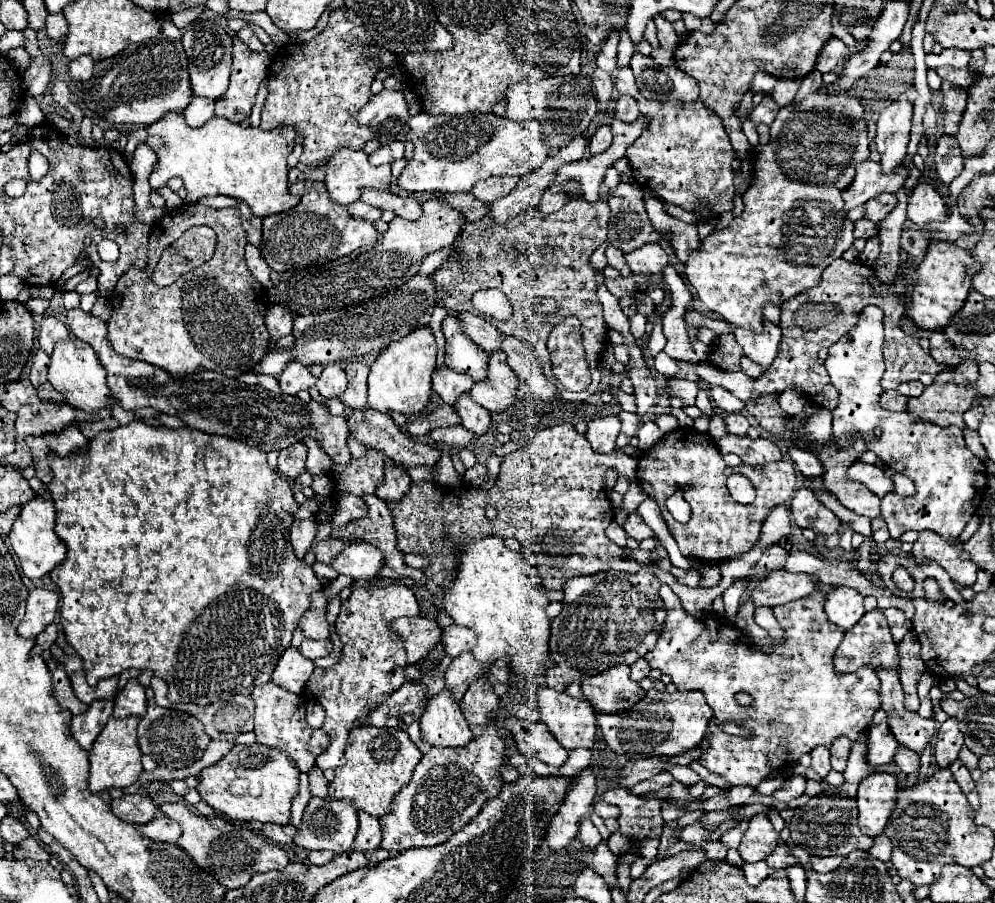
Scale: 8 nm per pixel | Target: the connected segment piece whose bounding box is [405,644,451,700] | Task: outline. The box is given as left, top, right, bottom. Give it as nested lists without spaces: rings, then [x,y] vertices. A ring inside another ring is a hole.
[[[441,644],[435,646],[423,660],[419,660],[417,664],[407,664],[405,666],[405,678],[407,682],[419,684],[427,690],[427,700],[441,692],[441,688],[445,688],[445,670],[449,668],[451,658],[445,656]]]

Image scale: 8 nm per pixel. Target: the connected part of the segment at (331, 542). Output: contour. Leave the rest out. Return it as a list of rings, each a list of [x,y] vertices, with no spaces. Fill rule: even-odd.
[[[329,536],[327,540],[313,540],[311,544],[311,550],[317,558],[317,562],[325,562],[325,564],[331,564],[337,554],[347,546],[347,544],[355,544],[355,542],[365,542],[365,540],[343,540],[343,538],[335,538],[335,536]]]

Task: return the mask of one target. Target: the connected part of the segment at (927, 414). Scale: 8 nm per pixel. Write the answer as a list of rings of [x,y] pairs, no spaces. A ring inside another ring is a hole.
[[[963,360],[955,370],[943,370],[935,376],[937,382],[927,386],[921,396],[909,398],[907,412],[917,416],[917,418],[935,422],[939,426],[951,426],[953,424],[953,426],[965,428],[963,412],[967,412],[971,408],[971,402],[977,398],[977,392],[973,388],[969,388],[969,386],[973,386],[975,378],[977,378],[977,362],[973,362],[973,360]]]

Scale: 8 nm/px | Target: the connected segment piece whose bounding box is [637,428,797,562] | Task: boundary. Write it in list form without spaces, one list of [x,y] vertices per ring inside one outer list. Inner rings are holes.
[[[677,428],[669,432],[659,444],[651,446],[639,456],[637,466],[637,480],[641,482],[641,488],[647,496],[651,496],[659,508],[661,514],[673,534],[673,538],[679,544],[679,550],[685,556],[701,558],[703,562],[721,562],[727,558],[735,558],[739,554],[749,552],[761,534],[761,526],[769,512],[777,506],[787,502],[787,498],[795,492],[795,466],[793,462],[767,462],[763,466],[737,466],[735,472],[743,472],[757,490],[757,498],[753,504],[737,504],[729,490],[727,490],[727,478],[733,474],[733,468],[729,468],[715,446],[715,442],[709,438],[709,434],[697,432],[695,428]],[[667,438],[673,438],[667,442]],[[681,492],[683,498],[691,506],[691,520],[687,524],[679,524],[671,512],[665,506],[665,500]]]

